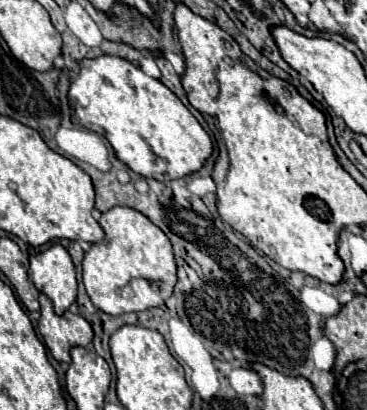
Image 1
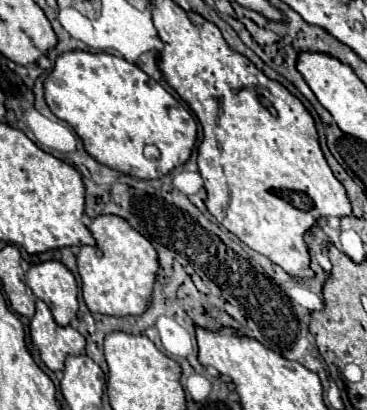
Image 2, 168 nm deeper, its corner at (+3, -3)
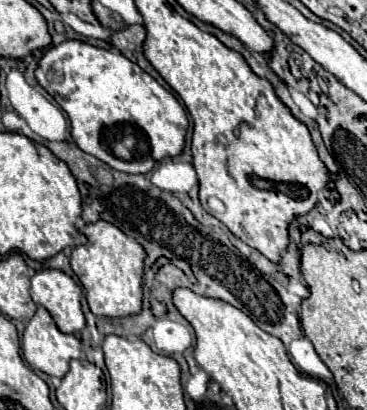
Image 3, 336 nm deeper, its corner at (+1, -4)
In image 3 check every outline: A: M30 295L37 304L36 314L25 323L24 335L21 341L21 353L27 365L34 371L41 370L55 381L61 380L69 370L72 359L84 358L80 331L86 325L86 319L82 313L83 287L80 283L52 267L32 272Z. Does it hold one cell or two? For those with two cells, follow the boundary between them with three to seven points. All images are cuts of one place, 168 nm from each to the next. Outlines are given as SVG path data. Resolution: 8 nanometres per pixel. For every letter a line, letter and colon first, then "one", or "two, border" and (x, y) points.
A: two, border (37, 305), (41, 305), (51, 315), (53, 322), (61, 331), (78, 336)

